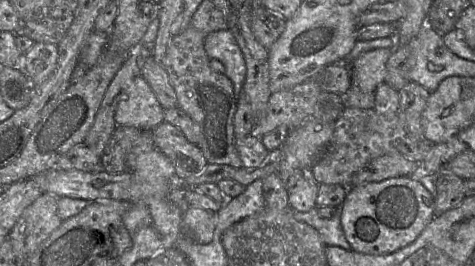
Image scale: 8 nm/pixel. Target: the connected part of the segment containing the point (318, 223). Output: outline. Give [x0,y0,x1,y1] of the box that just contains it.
[293,206,351,250]

